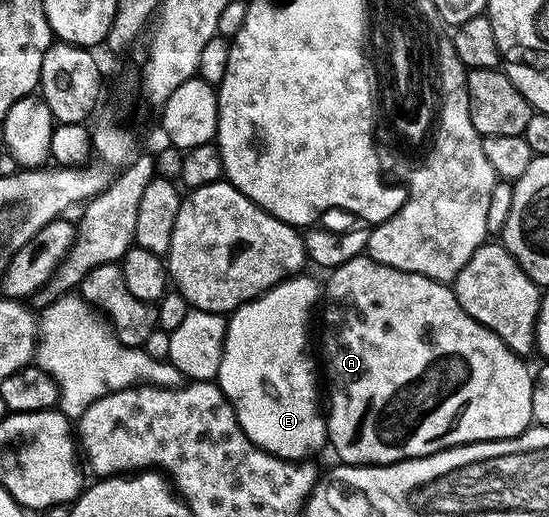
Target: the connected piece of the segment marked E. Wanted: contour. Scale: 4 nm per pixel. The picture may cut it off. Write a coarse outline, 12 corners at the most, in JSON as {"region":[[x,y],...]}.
{"region":[[294,276],[233,311],[216,382],[276,458],[327,442]]}

